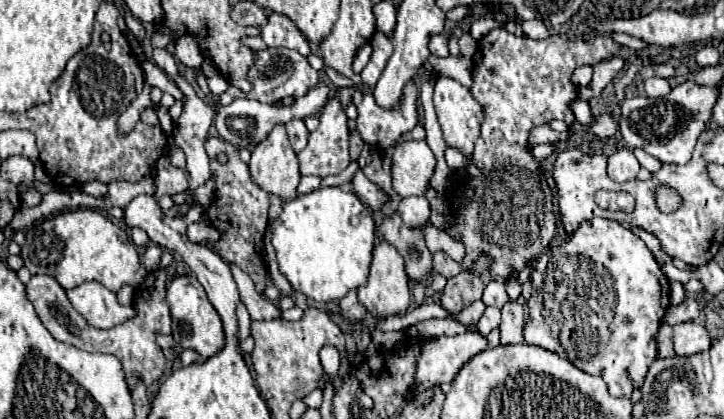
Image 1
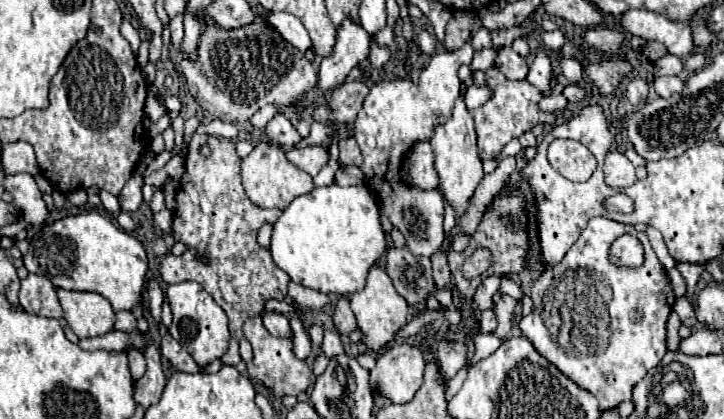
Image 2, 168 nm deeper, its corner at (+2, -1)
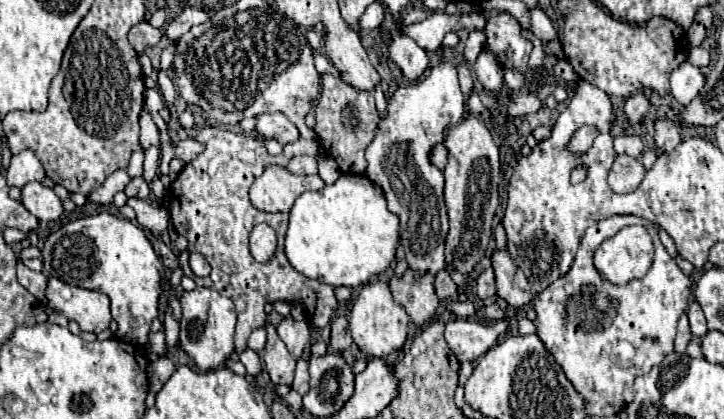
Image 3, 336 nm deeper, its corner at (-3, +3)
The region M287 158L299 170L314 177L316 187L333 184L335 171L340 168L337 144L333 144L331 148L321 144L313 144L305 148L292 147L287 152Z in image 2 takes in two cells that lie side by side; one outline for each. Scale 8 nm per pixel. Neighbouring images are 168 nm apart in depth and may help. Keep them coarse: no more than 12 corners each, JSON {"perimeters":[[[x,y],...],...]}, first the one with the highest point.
{"perimeters":[[[321,144],[292,147],[287,158],[299,170],[317,177],[330,161]],[[337,144],[329,149],[330,161],[314,177],[316,187],[334,183],[338,163]]]}

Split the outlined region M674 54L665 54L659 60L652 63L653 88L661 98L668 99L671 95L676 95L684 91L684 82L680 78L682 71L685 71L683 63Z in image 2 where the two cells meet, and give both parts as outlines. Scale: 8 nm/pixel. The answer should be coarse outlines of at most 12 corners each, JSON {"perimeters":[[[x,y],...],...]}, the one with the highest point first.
{"perimeters":[[[674,54],[652,63],[652,78],[680,77],[683,63]],[[677,76],[652,78],[656,94],[668,99],[684,91]]]}

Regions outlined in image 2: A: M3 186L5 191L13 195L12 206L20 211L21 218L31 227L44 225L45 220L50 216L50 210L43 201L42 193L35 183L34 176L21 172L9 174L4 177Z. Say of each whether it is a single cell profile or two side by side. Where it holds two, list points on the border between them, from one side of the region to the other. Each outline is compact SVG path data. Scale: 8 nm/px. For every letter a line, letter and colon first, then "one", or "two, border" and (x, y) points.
A: one

